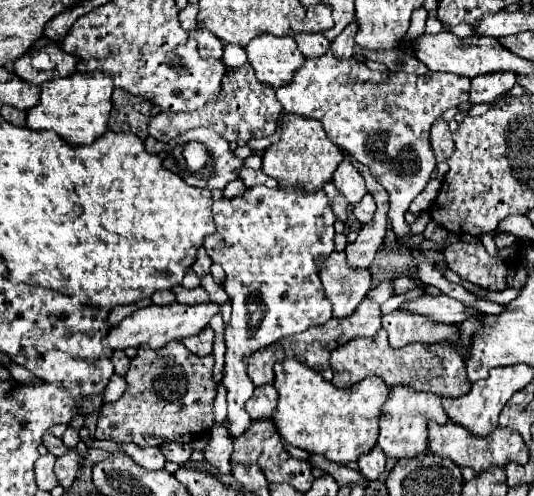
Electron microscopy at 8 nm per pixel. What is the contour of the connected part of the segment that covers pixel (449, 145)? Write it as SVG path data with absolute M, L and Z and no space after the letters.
M437 119L431 127L431 149L435 153L437 163L447 161L451 157L451 153L455 151L455 143L453 143L449 125L443 119Z

